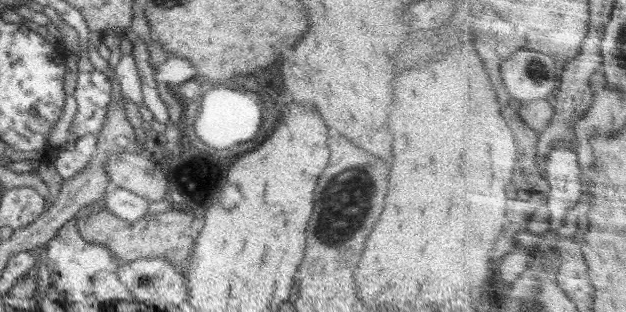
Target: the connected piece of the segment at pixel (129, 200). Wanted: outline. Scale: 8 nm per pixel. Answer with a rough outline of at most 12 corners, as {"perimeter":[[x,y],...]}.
{"perimeter":[[118,186],[103,198],[105,209],[128,224],[143,219],[149,201]]}

